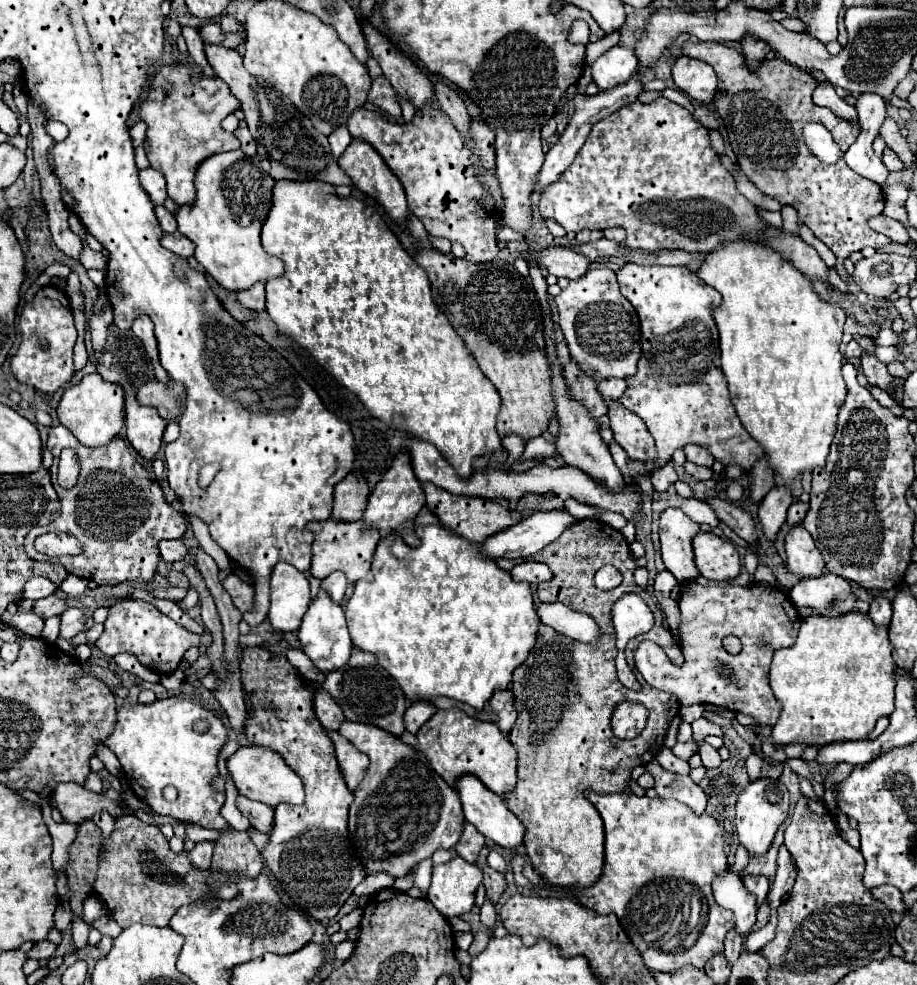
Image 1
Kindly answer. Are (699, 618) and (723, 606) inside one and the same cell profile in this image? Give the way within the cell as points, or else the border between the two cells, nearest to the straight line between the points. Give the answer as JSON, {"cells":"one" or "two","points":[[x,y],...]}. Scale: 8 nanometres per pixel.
{"cells":"one","points":[[711,612]]}

